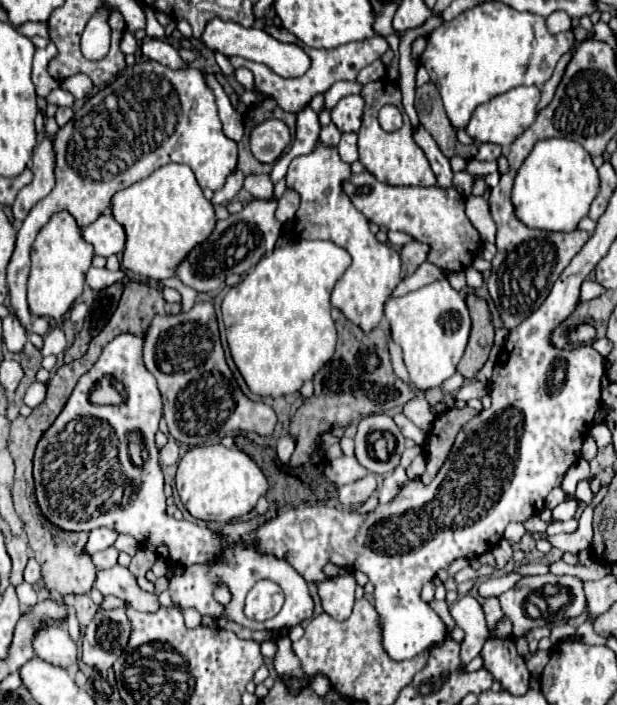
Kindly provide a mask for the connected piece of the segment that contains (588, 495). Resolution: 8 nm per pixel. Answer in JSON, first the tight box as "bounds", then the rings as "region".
{"bounds":[575,478,593,506],"region":[[[585,478],[585,480],[579,482],[575,496],[577,496],[581,502],[585,502],[585,506],[589,506],[589,504],[593,502],[593,492],[589,490],[589,478]]]}

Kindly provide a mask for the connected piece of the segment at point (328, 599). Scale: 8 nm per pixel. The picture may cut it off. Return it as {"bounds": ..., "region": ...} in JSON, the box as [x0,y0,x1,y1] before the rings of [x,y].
{"bounds":[319,572,357,620],"region":[[[351,572],[321,582],[319,596],[321,596],[323,610],[335,620],[349,618],[353,610],[353,602],[355,602],[355,586],[357,582]]]}

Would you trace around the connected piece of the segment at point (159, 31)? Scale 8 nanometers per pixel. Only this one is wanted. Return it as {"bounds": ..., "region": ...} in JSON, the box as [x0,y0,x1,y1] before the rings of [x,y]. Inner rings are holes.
{"bounds":[145,8,165,38],"region":[[[145,8],[145,16],[147,16],[147,28],[145,28],[147,36],[149,38],[165,38],[165,28],[155,18],[155,12],[151,8]]]}

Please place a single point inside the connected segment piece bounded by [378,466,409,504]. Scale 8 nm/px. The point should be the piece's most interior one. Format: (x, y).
(396, 480)

